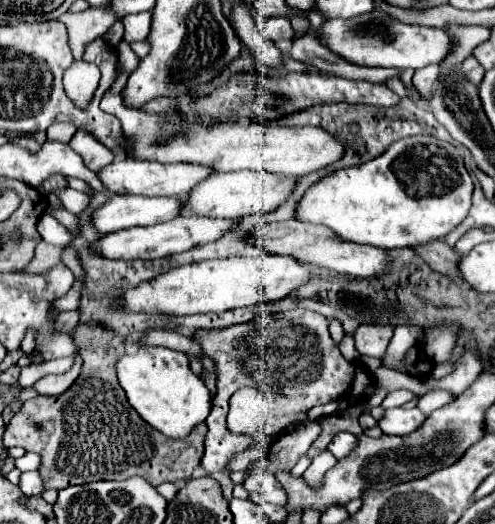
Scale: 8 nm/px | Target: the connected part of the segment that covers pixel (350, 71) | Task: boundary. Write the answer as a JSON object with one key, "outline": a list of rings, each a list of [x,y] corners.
{"outline":[[[311,32],[303,34],[301,38],[293,42],[291,54],[293,58],[307,62],[325,74],[341,76],[347,80],[367,80],[373,84],[387,84],[387,80],[399,76],[397,68],[371,68],[371,66],[359,66],[359,64],[347,62],[339,54],[323,46]]]}

